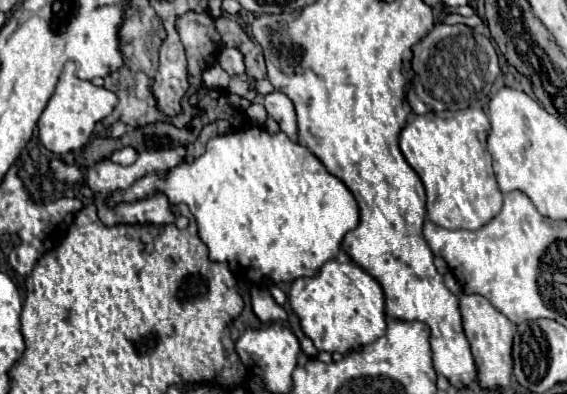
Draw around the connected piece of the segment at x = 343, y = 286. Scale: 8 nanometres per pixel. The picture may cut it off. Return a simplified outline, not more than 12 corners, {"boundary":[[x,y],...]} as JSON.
{"boundary":[[354,263],[292,283],[290,303],[320,351],[386,333],[384,293]]}

